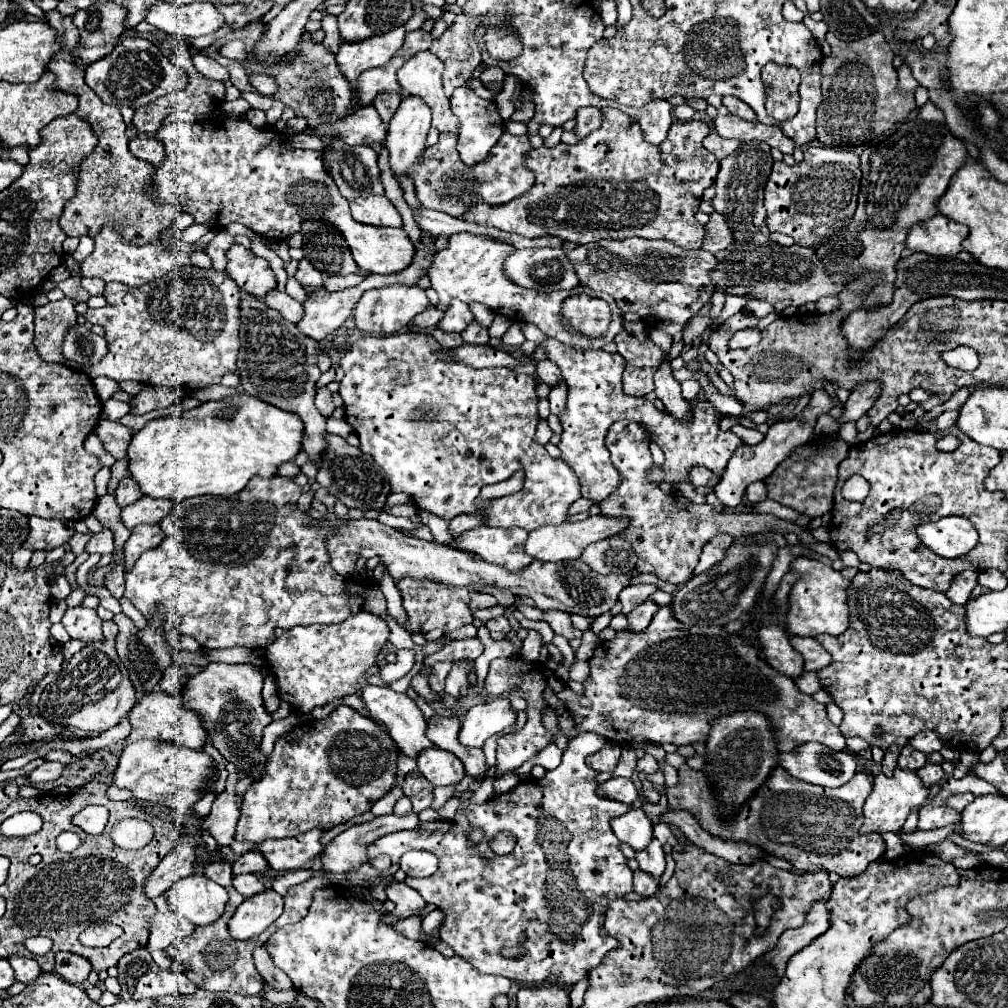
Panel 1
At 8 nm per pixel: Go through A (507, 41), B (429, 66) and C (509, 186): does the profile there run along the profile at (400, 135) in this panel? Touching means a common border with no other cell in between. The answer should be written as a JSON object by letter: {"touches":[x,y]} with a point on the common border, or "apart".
{"A":"apart","B":{"touches":[425,104]},"C":{"touches":[419,163]}}

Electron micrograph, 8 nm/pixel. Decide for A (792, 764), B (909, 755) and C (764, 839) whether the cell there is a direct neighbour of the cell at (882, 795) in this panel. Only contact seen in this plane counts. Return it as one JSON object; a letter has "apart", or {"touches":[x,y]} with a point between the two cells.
{"A":"apart","B":{"touches":[906,769]},"C":{"touches":[863,813]}}

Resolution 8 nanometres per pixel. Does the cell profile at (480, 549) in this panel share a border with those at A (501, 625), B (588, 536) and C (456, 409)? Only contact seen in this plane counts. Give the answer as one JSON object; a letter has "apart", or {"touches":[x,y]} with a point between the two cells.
{"A":"apart","B":{"touches":[524,547]},"C":{"touches":[506,527]}}

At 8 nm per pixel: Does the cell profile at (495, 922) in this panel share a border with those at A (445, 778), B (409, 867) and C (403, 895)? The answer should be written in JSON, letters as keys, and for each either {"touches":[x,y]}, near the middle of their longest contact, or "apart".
{"A":"apart","B":{"touches":[427,850]},"C":{"touches":[421,896]}}

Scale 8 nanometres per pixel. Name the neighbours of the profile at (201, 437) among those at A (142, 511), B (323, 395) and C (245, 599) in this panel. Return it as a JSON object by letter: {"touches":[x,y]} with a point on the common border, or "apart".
{"A":{"touches":[159,498]},"B":"apart","C":{"touches":[228,496]}}

